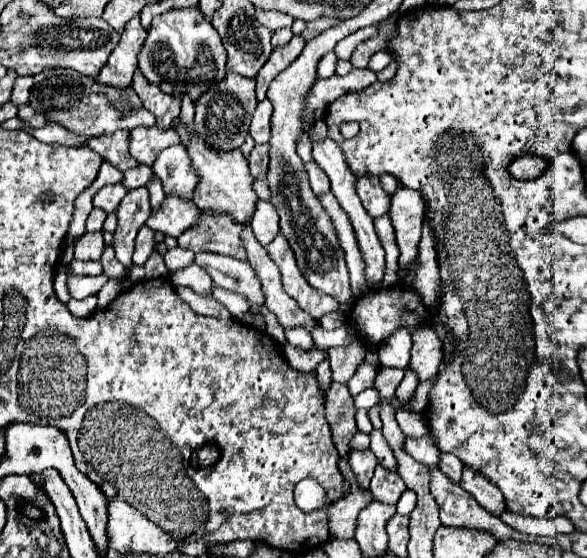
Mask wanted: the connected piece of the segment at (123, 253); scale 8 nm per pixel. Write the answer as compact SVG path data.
M137 187L131 189L119 203L115 215L119 217L119 225L115 231L115 239L113 239L113 249L115 249L115 257L119 259L119 263L123 263L127 269L133 265L133 243L135 243L135 235L141 229L141 225L145 225L145 221L151 215L151 205L149 205L149 191L147 187Z

